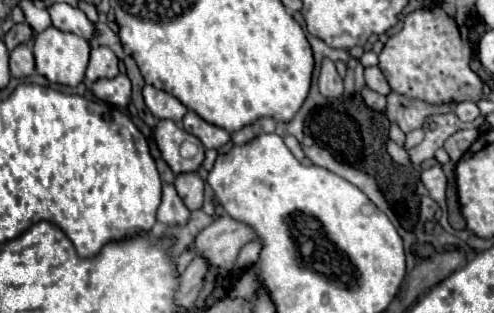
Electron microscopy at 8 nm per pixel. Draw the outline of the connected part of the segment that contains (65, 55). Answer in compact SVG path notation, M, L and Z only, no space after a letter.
M49 26L35 36L35 68L51 82L77 86L85 78L89 50L91 48L85 38Z

